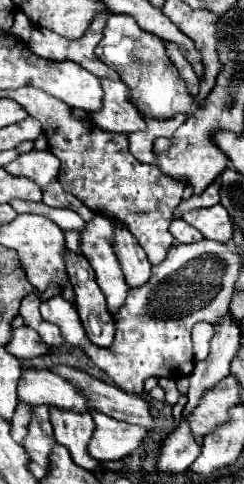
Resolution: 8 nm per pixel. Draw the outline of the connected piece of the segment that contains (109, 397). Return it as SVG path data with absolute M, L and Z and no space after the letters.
M56 365L52 367L54 373L62 375L64 379L70 379L76 387L82 387L86 397L90 399L92 407L100 413L106 413L114 419L140 425L146 429L154 429L156 417L152 415L152 407L142 397L136 397L134 393L126 393L114 385L108 385L100 379L94 379L74 367L68 365Z

